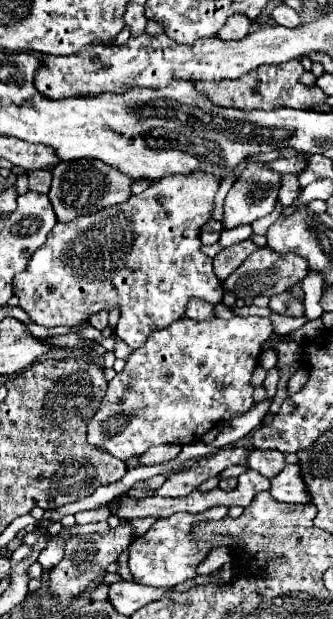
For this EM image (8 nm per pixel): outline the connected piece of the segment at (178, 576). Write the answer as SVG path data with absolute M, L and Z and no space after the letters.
M215 506L215 508L209 508L207 512L203 512L199 516L179 512L179 514L173 514L169 518L157 520L145 536L137 538L129 546L129 568L131 568L131 574L133 574L135 582L145 584L145 586L153 586L153 588L171 588L171 586L177 586L177 584L193 578L197 564L203 562L203 558L213 548L219 548L219 546L231 548L233 544L229 544L221 538L215 538L215 540L193 540L193 538L189 538L191 522L219 520L223 516L227 516L227 508L225 506Z

